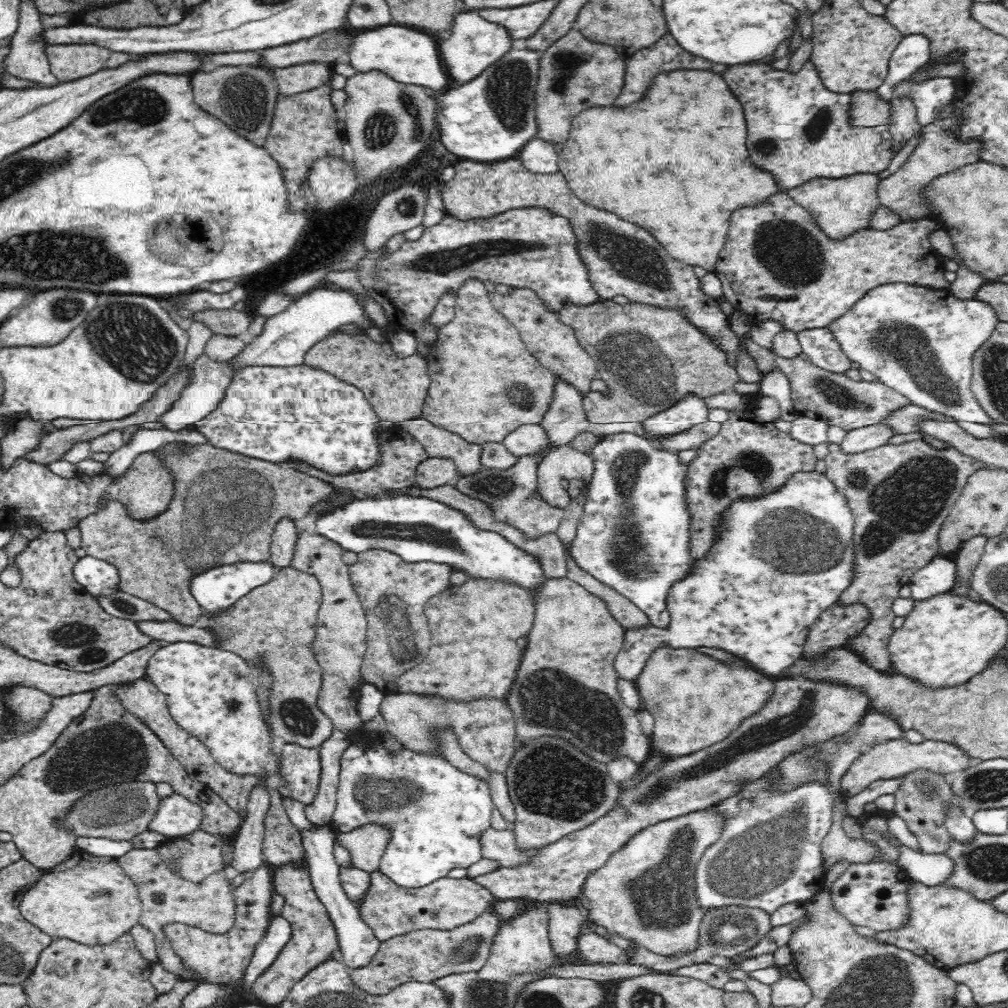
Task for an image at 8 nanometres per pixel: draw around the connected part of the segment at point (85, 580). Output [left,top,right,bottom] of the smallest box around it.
[73,557,119,596]

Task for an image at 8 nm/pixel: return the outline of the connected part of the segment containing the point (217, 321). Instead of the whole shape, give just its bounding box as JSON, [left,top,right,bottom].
[191,307,252,337]

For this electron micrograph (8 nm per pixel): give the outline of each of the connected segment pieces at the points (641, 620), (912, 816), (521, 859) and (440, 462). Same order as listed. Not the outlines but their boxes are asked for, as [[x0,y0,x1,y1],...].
[[566,561,652,630],[892,768,958,854],[480,827,542,868],[416,456,457,488]]

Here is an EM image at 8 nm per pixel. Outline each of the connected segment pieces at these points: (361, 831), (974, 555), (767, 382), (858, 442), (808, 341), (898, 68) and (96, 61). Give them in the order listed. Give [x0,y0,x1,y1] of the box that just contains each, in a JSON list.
[[336,824,391,875],[950,535,989,596],[760,370,799,423],[839,424,894,454],[797,327,852,374],[876,34,929,102],[45,44,111,83]]

